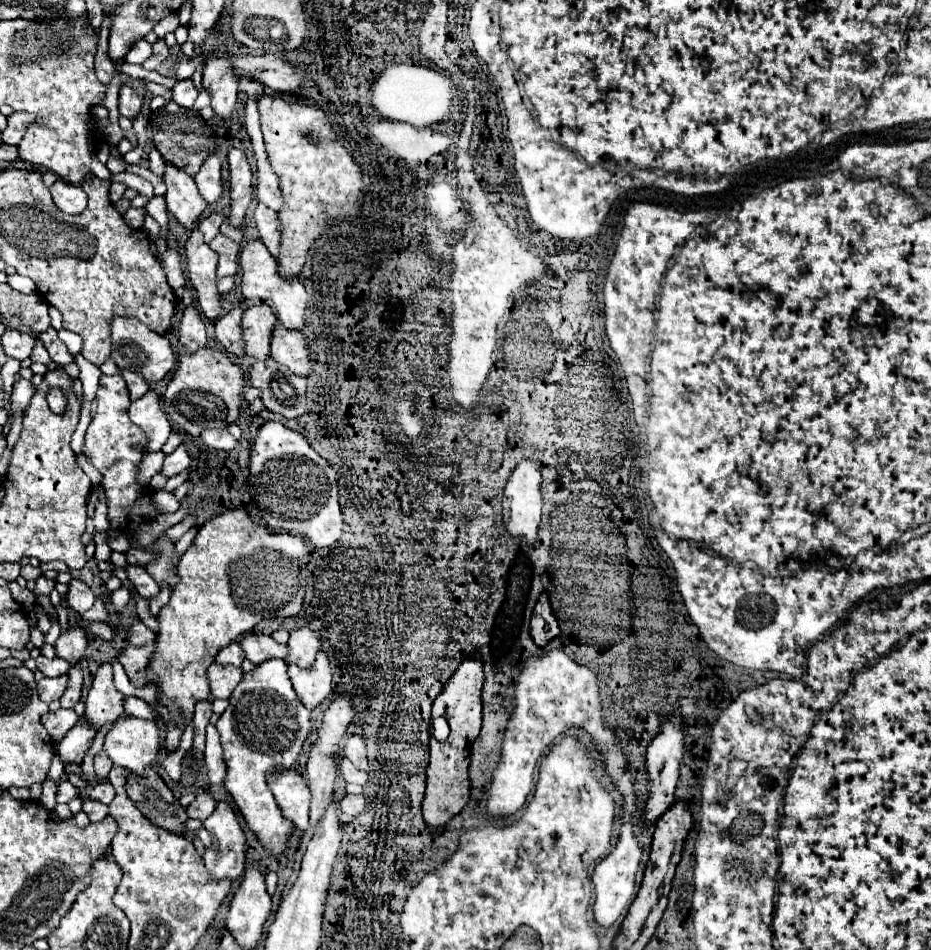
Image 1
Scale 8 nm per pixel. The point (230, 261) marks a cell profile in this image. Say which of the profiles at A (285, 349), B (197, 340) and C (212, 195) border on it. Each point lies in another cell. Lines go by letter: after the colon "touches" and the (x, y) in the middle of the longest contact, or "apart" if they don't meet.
A: apart
B: apart
C: apart

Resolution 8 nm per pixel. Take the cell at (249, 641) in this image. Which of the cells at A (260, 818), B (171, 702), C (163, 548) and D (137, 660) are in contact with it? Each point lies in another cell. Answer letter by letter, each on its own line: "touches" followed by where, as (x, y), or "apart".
A: touches (270, 659)
B: touches (245, 634)
C: apart
D: apart

